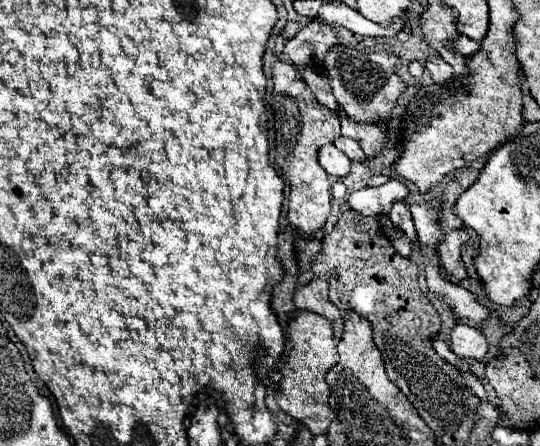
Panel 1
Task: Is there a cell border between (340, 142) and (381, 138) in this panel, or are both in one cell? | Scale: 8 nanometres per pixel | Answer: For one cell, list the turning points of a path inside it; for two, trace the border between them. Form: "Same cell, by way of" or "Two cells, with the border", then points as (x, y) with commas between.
Two cells, with the border (341, 135), (343, 135), (343, 137), (348, 137), (354, 139), (356, 142), (359, 142), (361, 149), (365, 152), (366, 156)

